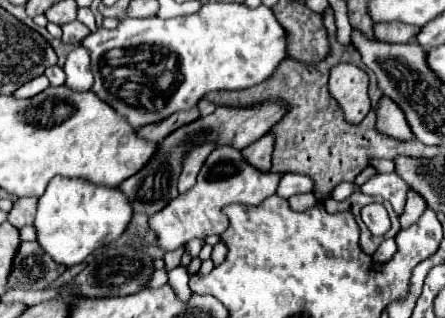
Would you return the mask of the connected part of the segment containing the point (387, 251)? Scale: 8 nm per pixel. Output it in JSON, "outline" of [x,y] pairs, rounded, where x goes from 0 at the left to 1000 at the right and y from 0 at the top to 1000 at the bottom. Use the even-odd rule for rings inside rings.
{"outline":[[[861,755],[861,767],[856,767],[856,774],[847,780],[847,792],[838,799],[838,818],[843,818],[843,824],[874,824],[888,792],[892,792],[888,755]]]}

